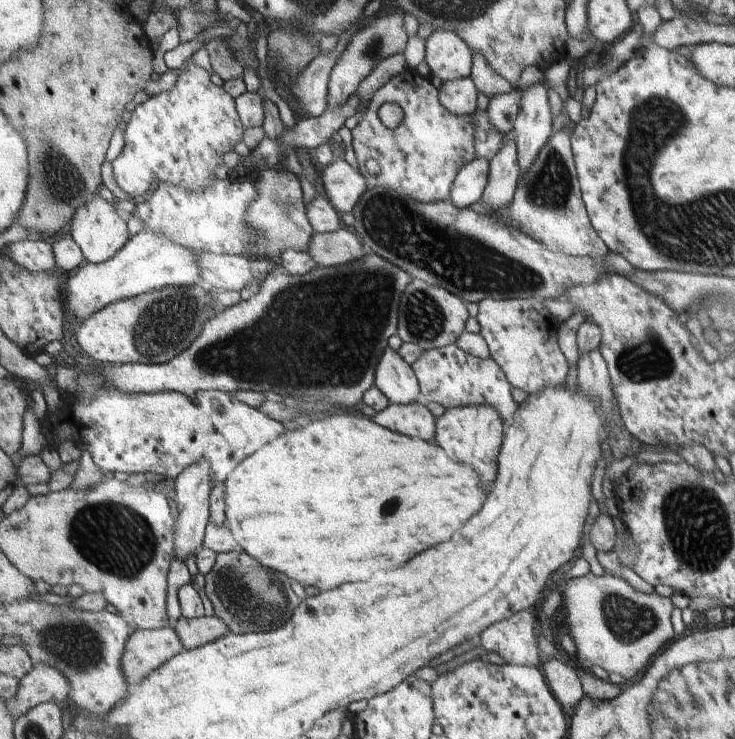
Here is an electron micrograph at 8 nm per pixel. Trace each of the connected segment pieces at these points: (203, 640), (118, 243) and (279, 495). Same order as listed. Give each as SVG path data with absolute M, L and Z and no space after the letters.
M217 614L195 619L183 616L179 621L174 622L172 626L179 634L186 649L195 649L218 640L233 631Z
M96 197L93 201L79 208L75 220L71 222L70 234L85 256L85 261L89 263L103 263L123 251L127 242L132 238L127 228L127 222L119 216L115 210L114 203L109 203L105 198Z
M348 411L344 414L335 414L335 416L327 416L326 418L316 418L312 420L305 428L297 428L293 432L287 432L283 434L281 438L273 440L271 443L261 444L259 450L257 450L252 456L249 456L249 459L243 460L242 464L239 464L238 468L235 468L235 471L228 477L226 484L226 526L232 531L233 537L236 539L236 542L241 546L242 550L246 551L250 556L257 558L263 566L270 570L279 570L283 574L287 574L291 580L297 580L305 586L319 586L321 590L333 590L333 588L339 588L341 584L345 582L361 582L361 580L369 580L371 574L375 574L377 570L395 570L399 568L401 564L405 564L411 556L439 544L439 542L447 542L451 540L453 532L457 532L459 528L463 527L465 522L468 522L475 514L479 513L479 510L483 508L483 504L486 504L486 499L488 498L488 492L490 489L482 486L481 480L478 478L478 474L475 473L475 470L469 465L463 465L458 461L455 461L451 456L447 456L445 449L440 448L435 441L425 441L421 438L411 438L400 433L391 431L390 429L385 429L383 426L379 425L375 420L362 415L361 413L348 414Z

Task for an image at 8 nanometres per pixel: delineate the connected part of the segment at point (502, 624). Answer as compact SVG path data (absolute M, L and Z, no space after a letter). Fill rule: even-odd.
M528 609L516 613L509 619L494 623L479 637L481 646L488 653L498 653L506 663L536 667L540 661L545 660L539 650L539 646L537 646L538 628L534 619L536 615L536 611Z

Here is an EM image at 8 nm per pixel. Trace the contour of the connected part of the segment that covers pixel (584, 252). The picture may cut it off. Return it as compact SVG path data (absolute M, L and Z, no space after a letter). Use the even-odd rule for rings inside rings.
M567 131L554 134L532 168L523 173L514 202L499 212L511 220L511 226L519 228L551 251L597 261L603 261L611 252L591 223L578 178L571 134Z

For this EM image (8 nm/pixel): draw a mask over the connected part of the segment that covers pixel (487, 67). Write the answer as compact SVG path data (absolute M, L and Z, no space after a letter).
M478 51L474 52L474 68L471 78L478 86L478 90L491 100L497 94L509 93L515 89L494 70L493 66L483 57L483 54Z

